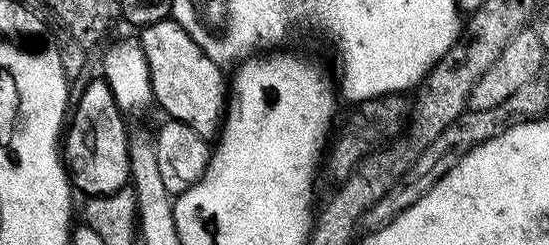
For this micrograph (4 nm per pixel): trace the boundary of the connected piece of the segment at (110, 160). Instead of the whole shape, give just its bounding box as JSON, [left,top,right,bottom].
[61,79,131,197]

